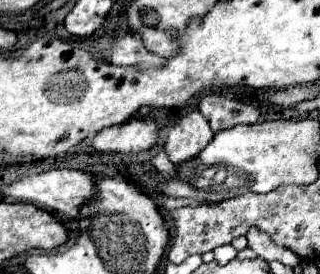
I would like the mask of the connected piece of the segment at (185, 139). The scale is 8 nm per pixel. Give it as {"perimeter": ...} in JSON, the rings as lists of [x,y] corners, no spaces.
{"perimeter":[[[195,109],[183,115],[171,129],[165,141],[165,153],[173,165],[195,157],[213,137],[207,119]]]}

